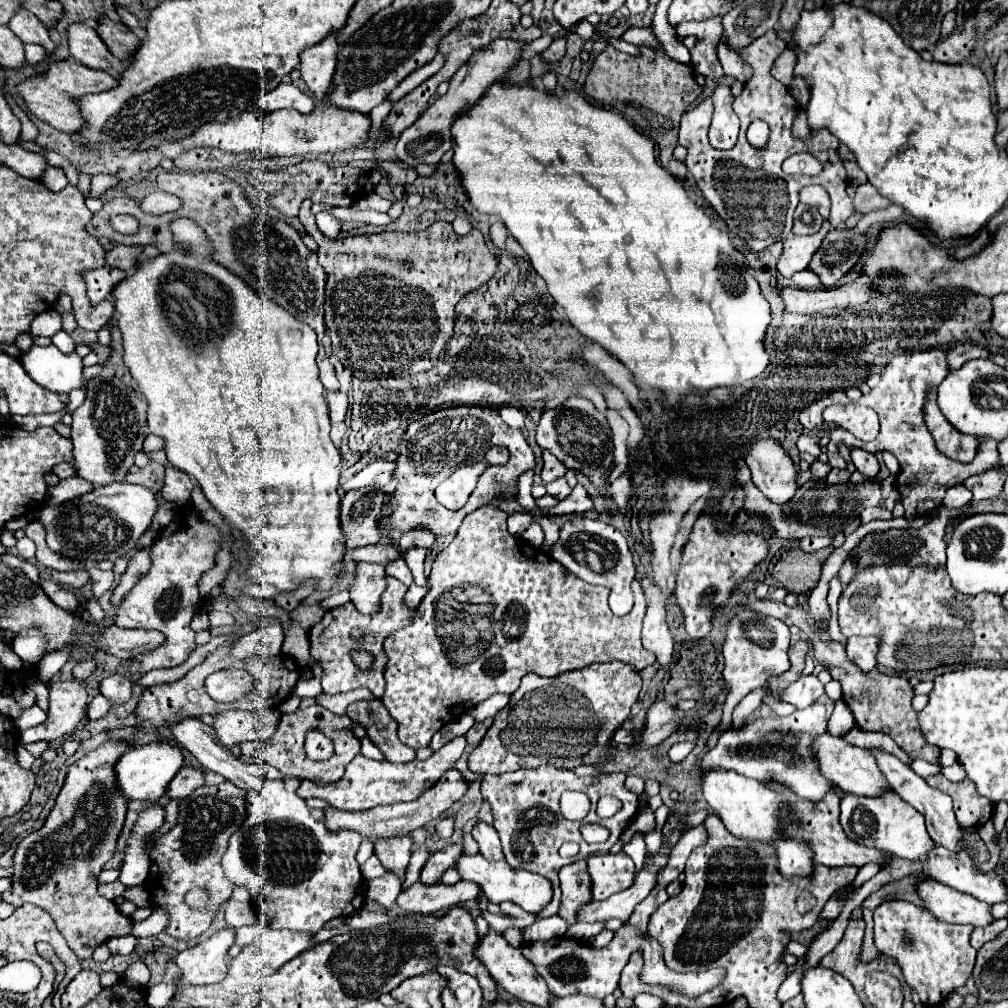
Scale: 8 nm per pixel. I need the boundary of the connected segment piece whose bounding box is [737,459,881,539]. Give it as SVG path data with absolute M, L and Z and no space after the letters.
M741 459L737 461L737 483L743 487L743 491L747 495L745 497L745 509L761 511L769 519L769 525L775 529L777 537L781 537L781 539L803 539L807 535L809 537L839 535L845 527L849 527L859 517L859 513L865 507L877 507L877 503L881 499L881 483L863 481L863 483L827 485L823 479L811 477L799 485L799 491L789 505L779 507L775 503L765 501L763 493L759 493L759 489L753 485L751 473Z

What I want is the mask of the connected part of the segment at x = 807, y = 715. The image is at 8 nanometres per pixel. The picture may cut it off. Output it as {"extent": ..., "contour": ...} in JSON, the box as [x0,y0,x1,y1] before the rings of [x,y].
{"extent":[699,703,841,803],"contour":[[[815,703],[807,709],[797,709],[787,717],[761,717],[745,723],[739,729],[729,727],[723,731],[717,739],[717,745],[701,757],[699,771],[729,769],[755,781],[777,781],[795,791],[799,799],[811,803],[823,801],[827,791],[833,791],[841,797],[841,791],[819,773],[815,763],[815,751],[811,749],[811,743],[821,733],[827,733],[825,705],[821,703]]]}

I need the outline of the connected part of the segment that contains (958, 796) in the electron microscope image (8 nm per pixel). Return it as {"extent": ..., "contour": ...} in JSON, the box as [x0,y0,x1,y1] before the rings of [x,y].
{"extent":[927,773,993,827],"contour":[[[939,773],[927,777],[927,783],[953,799],[953,809],[961,827],[981,827],[991,819],[993,803],[977,793],[973,781],[963,779],[959,783],[953,783]]]}

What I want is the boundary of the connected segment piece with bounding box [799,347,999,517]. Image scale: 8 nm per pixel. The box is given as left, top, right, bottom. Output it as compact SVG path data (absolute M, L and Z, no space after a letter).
M937 347L931 351L915 351L915 353L901 353L897 357L893 357L889 361L889 365L883 369L881 373L881 381L875 389L871 389L869 395L863 397L861 403L867 403L869 407L873 407L879 413L881 419L881 431L877 435L875 441L865 443L859 441L857 437L851 437L849 431L845 429L827 429L827 425L823 423L823 409L829 407L831 403L841 403L847 401L845 391L833 391L821 399L815 399L807 409L803 409L799 413L799 423L811 431L811 433L827 433L829 435L829 445L827 445L827 455L829 455L829 465L831 467L839 467L845 469L847 461L843 459L843 455L837 451L839 443L843 443L849 451L851 449L865 449L865 451L889 451L897 457L899 465L901 465L901 473L896 477L896 488L901 493L901 501L905 505L905 515L907 517L917 517L921 513L931 513L933 509L937 509L943 501L945 491L951 485L959 485L959 481L977 475L977 473L985 473L985 469L993 469L997 467L999 459L997 459L997 443L989 437L979 437L981 439L981 447L977 451L977 457L973 459L973 463L959 463L953 461L949 457L945 457L943 453L937 451L935 441L925 425L923 419L923 407L927 403L927 393L931 385L939 385L947 375L949 375L949 365L945 361L945 351L947 347Z

